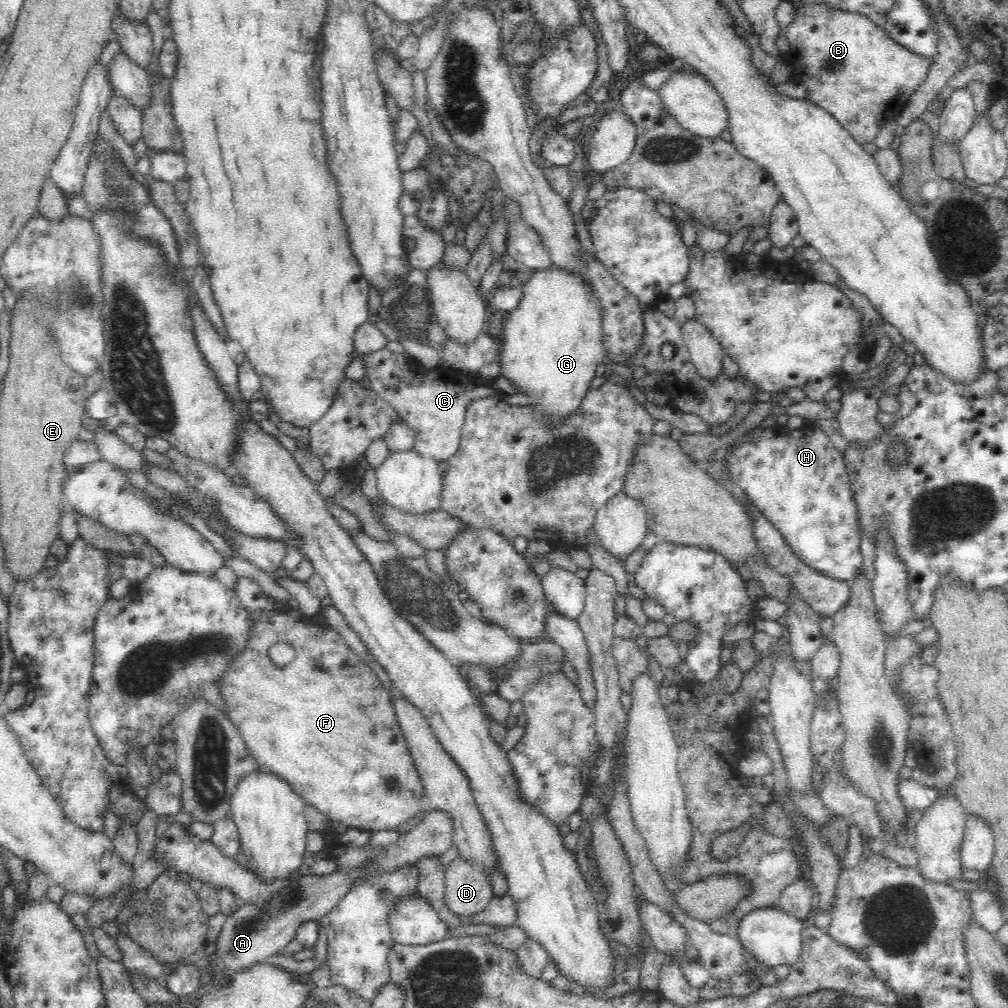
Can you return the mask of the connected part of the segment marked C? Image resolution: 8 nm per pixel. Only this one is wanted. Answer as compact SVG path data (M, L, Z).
M388 349L360 355L360 358L365 364L370 389L392 405L400 418L414 429L416 440L413 449L437 461L447 461L458 452L470 403L501 392L476 374L454 374L450 370L436 368L430 369L430 373L424 376L424 368L412 370L412 359L407 360L407 356Z

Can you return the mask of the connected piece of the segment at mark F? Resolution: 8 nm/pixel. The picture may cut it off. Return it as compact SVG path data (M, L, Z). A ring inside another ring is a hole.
M270 607L269 609L247 609L247 622L249 622L249 627L247 628L247 637L245 638L244 650L240 650L238 654L234 654L232 658L230 658L230 662L228 662L228 666L225 666L225 669L221 672L220 676L215 680L214 684L218 687L218 692L220 692L220 698L222 698L222 702L224 702L224 710L226 710L227 719L235 726L235 730L239 734L239 738L243 740L243 744L246 747L246 750L249 752L249 755L260 765L260 768L263 772L268 772L270 774L276 775L278 778L284 780L286 783L290 785L292 791L302 799L302 802L306 805L312 805L316 810L323 812L328 815L330 820L335 820L338 822L343 822L347 824L349 827L362 829L364 831L373 831L373 830L397 830L400 824L404 824L408 822L408 820L417 816L423 808L425 808L425 800L424 800L424 792L423 786L420 780L420 775L417 773L417 767L414 764L412 755L410 754L406 737L404 737L404 733L402 729L400 729L400 721L398 721L398 717L396 717L396 707L394 707L394 701L392 701L392 695L390 695L390 690L384 688L384 686L380 683L378 676L371 669L370 666L364 664L362 658L358 656L358 654L346 643L346 639L336 631L333 627L326 625L326 623L318 623L312 619L312 616L302 614L299 610L292 610L292 607L284 607L282 610L276 610L276 607ZM276 642L288 642L292 645L292 648L296 651L296 655L294 659L288 666L278 667L274 662L272 662L272 658L270 658L270 648L276 644Z

